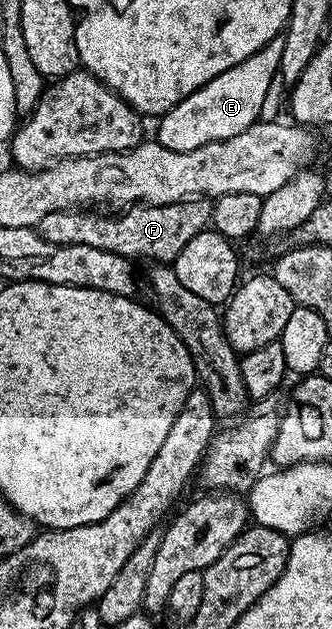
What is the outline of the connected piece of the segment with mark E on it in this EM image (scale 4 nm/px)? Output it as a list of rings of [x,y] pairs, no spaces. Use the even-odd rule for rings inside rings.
[[[280,36],[265,44],[255,55],[248,56],[235,67],[228,68],[210,83],[195,90],[171,111],[162,114],[159,131],[155,134],[156,140],[167,149],[183,152],[243,133],[260,120],[263,103],[271,95],[273,81],[276,82],[280,72],[282,53],[283,41]]]

